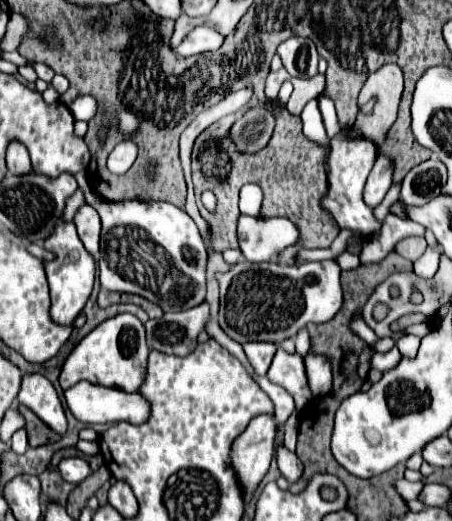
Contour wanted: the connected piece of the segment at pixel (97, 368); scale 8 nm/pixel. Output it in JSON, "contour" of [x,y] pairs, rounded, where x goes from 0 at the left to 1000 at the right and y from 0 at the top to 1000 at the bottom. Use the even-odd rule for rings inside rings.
{"contour":[[[263,603],[246,614],[223,618],[206,637],[197,637],[153,679],[139,699],[131,737],[139,749],[166,741],[179,729],[223,741],[250,741],[277,752],[303,752],[325,722],[330,664],[316,618],[294,603]]]}

